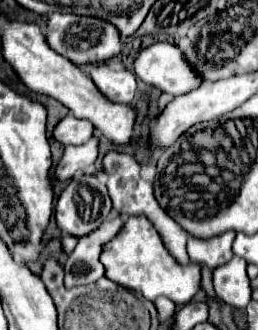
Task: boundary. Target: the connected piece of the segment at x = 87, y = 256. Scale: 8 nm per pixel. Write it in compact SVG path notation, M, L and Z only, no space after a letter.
M116 215L112 221L102 223L96 231L92 231L88 237L82 237L74 249L74 253L64 263L64 285L76 287L86 285L92 281L98 281L104 275L104 267L100 263L102 247L118 235L122 229L124 217Z

